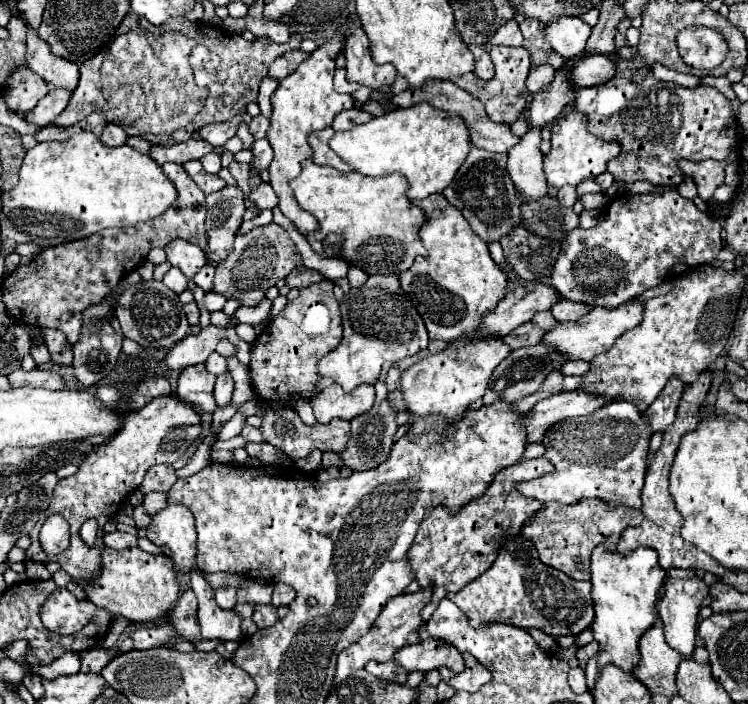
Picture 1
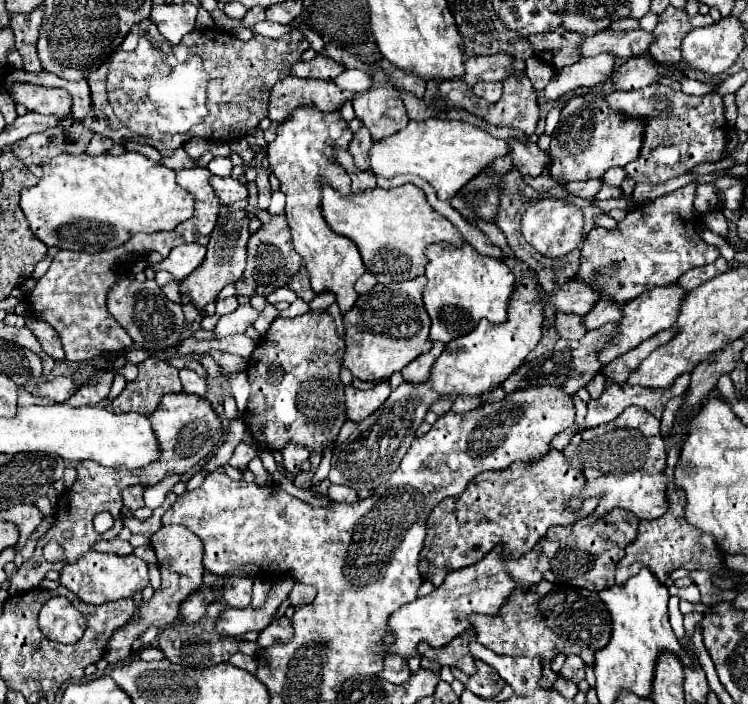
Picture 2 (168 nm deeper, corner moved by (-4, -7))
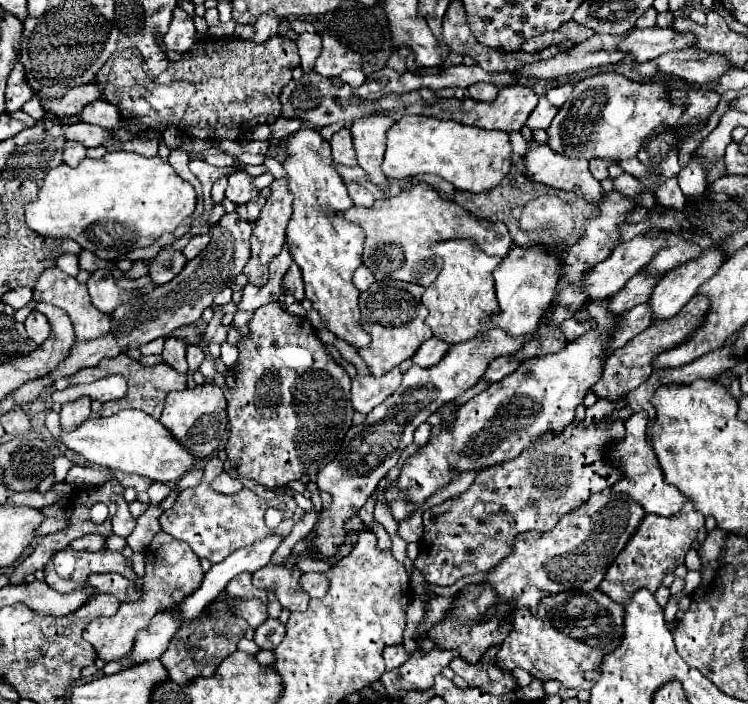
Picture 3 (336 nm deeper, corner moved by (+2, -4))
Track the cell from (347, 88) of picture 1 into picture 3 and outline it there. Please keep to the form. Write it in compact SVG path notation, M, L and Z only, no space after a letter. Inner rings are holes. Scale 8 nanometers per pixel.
M346 70L340 78L342 78L342 82L350 84L352 88L358 88L358 86L362 86L366 82L366 76L364 76L362 70Z

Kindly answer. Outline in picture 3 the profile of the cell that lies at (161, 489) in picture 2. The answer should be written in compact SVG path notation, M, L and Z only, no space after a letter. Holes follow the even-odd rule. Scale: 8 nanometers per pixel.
M136 408L120 410L110 418L88 420L74 432L62 430L62 442L66 448L74 450L76 454L84 456L94 464L146 476L156 482L178 482L186 472L194 470L198 464L198 458L192 452L188 452L182 444L178 444L178 440L160 420Z

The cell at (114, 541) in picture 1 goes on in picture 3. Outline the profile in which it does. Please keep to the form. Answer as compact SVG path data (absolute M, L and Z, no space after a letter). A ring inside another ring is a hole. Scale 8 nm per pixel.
M84 536L84 538L78 538L78 540L74 540L72 544L70 544L70 548L74 548L74 550L88 550L88 552L98 552L98 550L102 550L102 546L104 546L104 538L102 536Z

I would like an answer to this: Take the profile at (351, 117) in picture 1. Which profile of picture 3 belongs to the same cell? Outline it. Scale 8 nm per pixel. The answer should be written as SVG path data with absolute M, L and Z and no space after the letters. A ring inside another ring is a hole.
M342 128L340 132L336 132L330 140L332 146L332 158L338 164L344 166L356 166L356 154L354 154L354 146L352 146L352 136L350 130Z

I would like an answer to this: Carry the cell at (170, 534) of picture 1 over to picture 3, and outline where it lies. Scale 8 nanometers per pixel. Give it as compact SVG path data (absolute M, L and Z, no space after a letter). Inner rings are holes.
M160 530L152 538L152 542L148 546L148 552L146 552L144 596L136 602L120 604L118 612L110 618L100 616L100 618L92 620L84 630L84 638L94 646L94 650L98 652L98 658L102 658L104 662L124 658L126 654L130 654L132 642L134 642L134 636L138 634L138 630L146 628L154 614L164 612L166 608L182 602L186 596L196 592L202 584L202 578L204 578L204 572L200 568L200 560L190 550L190 546L186 546L186 542L178 542L176 538L170 538L170 534Z

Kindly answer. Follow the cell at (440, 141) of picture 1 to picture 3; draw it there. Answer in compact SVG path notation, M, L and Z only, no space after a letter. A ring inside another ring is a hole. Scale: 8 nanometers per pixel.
M406 116L388 130L386 138L382 170L388 178L396 180L416 174L438 174L458 190L486 192L498 186L512 166L510 136L500 130L484 130L432 116Z

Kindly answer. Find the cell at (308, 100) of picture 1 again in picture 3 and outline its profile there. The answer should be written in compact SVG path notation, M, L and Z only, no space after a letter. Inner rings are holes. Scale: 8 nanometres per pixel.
M298 130L280 146L280 152L290 154L284 168L288 174L288 188L294 194L294 214L286 228L286 240L294 262L302 270L306 298L336 338L360 350L370 344L370 334L366 334L360 324L360 292L352 282L352 274L362 266L364 230L348 220L336 218L338 210L348 210L352 206L352 200L342 178L332 168L330 144L318 130Z

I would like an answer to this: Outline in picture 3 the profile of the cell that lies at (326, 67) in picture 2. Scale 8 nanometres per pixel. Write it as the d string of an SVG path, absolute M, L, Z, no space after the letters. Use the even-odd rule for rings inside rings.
M324 32L322 34L322 56L316 62L316 72L322 76L340 76L348 68L362 68L362 56L360 52L350 50L338 38Z

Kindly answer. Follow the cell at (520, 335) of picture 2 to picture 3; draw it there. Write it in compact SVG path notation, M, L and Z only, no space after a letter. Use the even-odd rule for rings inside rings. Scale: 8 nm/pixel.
M540 244L536 246L510 246L510 252L494 270L496 280L496 296L502 312L494 316L496 328L502 328L510 336L522 336L536 330L544 310L550 306L556 284L558 284L558 270L562 266L562 258L554 256L552 252L544 250Z

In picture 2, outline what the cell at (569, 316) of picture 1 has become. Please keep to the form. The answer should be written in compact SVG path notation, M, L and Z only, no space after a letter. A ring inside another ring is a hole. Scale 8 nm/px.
M600 299L600 301L596 301L596 305L586 315L582 315L582 325L590 331L590 329L598 329L606 323L618 321L620 319L620 309L622 309L620 305Z

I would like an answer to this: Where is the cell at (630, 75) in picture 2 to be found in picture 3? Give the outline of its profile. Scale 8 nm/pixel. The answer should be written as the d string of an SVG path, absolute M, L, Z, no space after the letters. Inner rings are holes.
M686 48L678 52L666 52L656 60L646 64L638 64L636 70L644 78L652 78L656 74L674 74L690 84L708 84L718 80L722 74L732 70L732 64L726 60L724 54L706 52L696 48Z

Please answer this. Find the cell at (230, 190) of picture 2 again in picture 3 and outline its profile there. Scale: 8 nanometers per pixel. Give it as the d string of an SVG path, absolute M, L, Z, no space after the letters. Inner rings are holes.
M234 172L228 178L226 198L234 204L248 204L252 198L256 198L260 190L252 184L252 176L248 172Z

